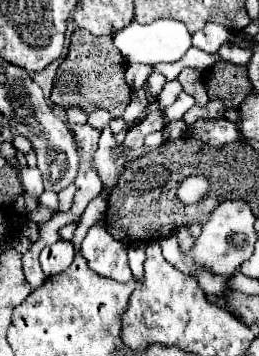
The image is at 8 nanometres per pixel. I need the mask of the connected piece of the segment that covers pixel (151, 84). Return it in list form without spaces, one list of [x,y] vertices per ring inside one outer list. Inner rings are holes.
[[[154,72],[150,78],[148,78],[148,88],[150,88],[150,94],[156,98],[158,94],[160,94],[160,90],[162,90],[162,86],[166,84],[166,78],[162,76],[162,74],[158,74],[158,72]]]

